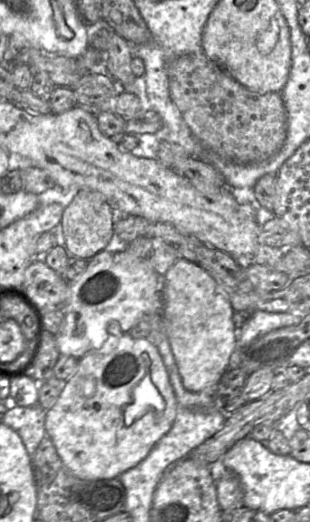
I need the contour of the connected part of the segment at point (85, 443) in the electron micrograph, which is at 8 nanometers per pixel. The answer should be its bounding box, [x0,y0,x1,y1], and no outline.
[45,333,177,481]

